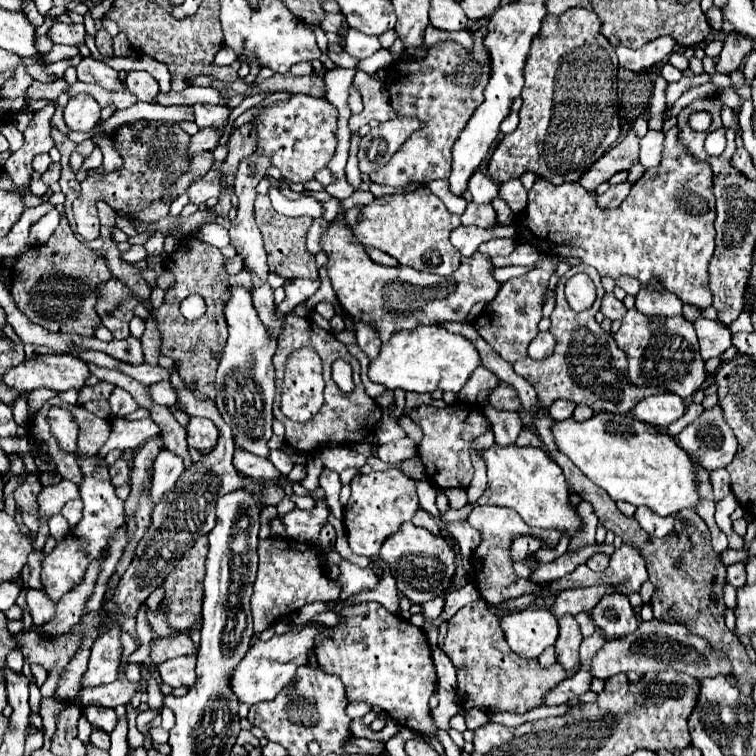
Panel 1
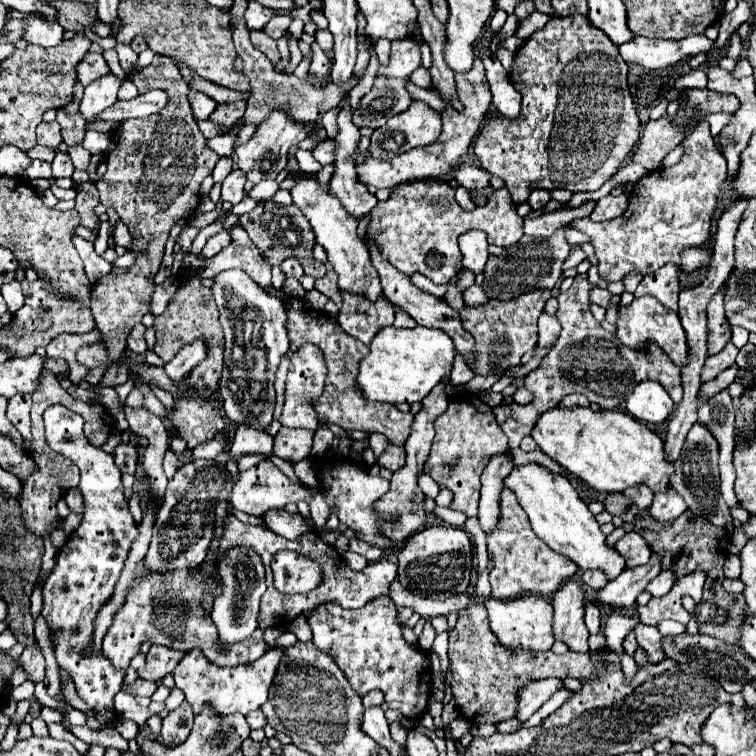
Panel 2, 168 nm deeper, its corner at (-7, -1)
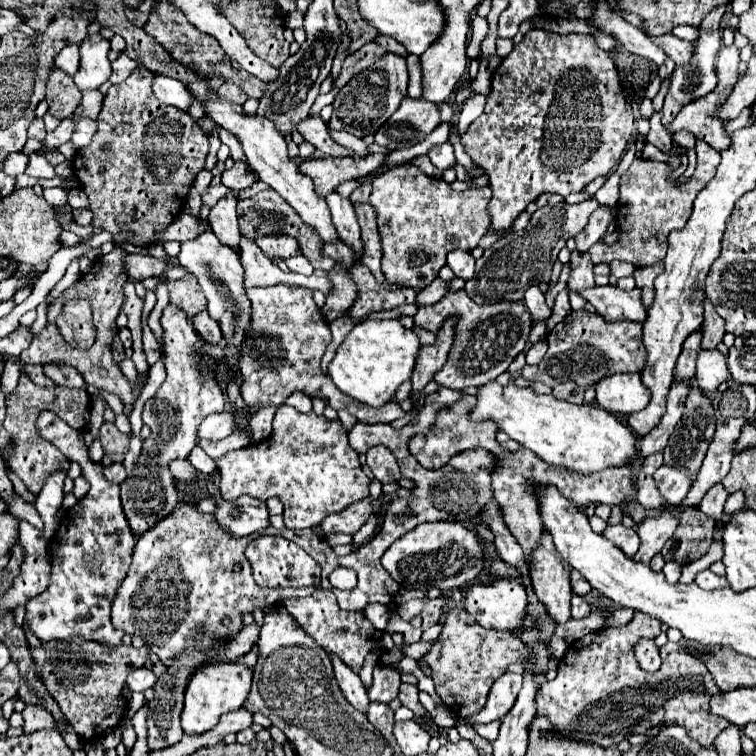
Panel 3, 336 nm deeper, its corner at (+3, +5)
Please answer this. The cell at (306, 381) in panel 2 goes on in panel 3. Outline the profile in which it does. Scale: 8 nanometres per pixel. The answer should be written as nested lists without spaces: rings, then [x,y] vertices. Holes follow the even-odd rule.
[[[288,405],[278,407],[272,435],[266,441],[222,455],[216,461],[216,469],[220,473],[220,493],[226,501],[234,501],[240,495],[250,495],[258,501],[278,497],[284,503],[284,525],[288,529],[316,527],[326,515],[340,513],[350,503],[366,499],[370,485],[358,461],[358,453],[348,445],[348,431],[338,419],[328,421],[324,415],[316,415],[314,411],[300,413]]]

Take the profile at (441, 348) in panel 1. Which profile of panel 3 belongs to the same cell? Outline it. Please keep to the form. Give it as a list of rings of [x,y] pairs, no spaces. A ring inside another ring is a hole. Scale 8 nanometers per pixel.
[[[364,319],[352,327],[338,347],[334,359],[328,365],[328,375],[334,385],[352,399],[370,407],[382,407],[394,397],[398,387],[412,377],[418,351],[418,335],[412,329],[404,329],[400,321]]]

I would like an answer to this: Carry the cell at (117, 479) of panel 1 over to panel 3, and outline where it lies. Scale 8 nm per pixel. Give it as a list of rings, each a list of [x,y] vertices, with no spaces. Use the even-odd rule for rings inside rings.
[[[104,421],[100,427],[100,443],[104,447],[104,453],[112,459],[112,461],[122,461],[126,451],[128,451],[128,435],[120,433],[116,429],[114,423]]]

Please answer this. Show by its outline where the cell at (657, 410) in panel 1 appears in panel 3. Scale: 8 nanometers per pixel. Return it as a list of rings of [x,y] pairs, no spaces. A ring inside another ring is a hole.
[[[616,373],[596,385],[596,403],[608,413],[634,413],[646,407],[650,391],[642,385],[640,373]]]

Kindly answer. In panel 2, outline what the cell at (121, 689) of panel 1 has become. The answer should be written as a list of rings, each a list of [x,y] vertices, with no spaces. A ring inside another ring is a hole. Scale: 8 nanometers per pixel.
[[[138,677],[134,683],[122,685],[122,691],[128,693],[128,695],[134,695],[134,697],[152,697],[154,691],[156,691],[156,683]]]

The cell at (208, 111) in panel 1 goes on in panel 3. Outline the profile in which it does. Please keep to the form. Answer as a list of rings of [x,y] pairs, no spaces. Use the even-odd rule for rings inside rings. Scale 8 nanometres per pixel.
[[[156,75],[154,77],[154,95],[164,103],[164,105],[174,105],[178,109],[186,109],[194,97],[192,93],[186,89],[186,85],[182,85],[182,81],[172,79],[172,77],[164,77],[164,75]]]

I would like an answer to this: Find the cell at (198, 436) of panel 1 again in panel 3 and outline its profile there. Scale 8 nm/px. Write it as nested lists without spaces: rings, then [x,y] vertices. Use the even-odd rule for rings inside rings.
[[[166,305],[160,317],[162,325],[162,353],[166,379],[152,399],[146,401],[142,421],[150,427],[152,435],[144,441],[140,459],[134,463],[140,469],[134,469],[120,483],[122,509],[126,513],[132,533],[138,537],[152,529],[158,523],[146,523],[148,519],[136,517],[154,517],[158,521],[166,519],[178,505],[178,487],[176,479],[170,473],[170,461],[186,459],[196,445],[196,429],[204,417],[210,413],[220,413],[226,407],[226,399],[218,381],[218,373],[212,367],[222,365],[222,345],[202,341],[194,329],[190,317],[176,305]]]

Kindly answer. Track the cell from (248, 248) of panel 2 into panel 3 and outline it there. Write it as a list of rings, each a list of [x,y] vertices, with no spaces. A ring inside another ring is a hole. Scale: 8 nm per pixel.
[[[228,193],[210,209],[210,215],[208,215],[210,229],[224,245],[230,245],[230,247],[238,247],[238,241],[240,241],[236,203],[238,199],[232,193]]]

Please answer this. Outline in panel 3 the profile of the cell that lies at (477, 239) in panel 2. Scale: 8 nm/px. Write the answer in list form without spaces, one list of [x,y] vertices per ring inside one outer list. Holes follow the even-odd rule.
[[[450,251],[448,253],[448,267],[454,271],[456,277],[468,281],[470,277],[474,277],[474,259],[468,251]]]

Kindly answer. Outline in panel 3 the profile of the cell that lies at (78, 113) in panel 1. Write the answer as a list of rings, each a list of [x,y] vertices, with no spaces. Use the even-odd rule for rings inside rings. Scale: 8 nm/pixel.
[[[88,35],[80,43],[80,67],[74,75],[74,81],[80,87],[80,91],[98,89],[104,81],[108,81],[112,73],[108,51],[110,41],[102,35]]]

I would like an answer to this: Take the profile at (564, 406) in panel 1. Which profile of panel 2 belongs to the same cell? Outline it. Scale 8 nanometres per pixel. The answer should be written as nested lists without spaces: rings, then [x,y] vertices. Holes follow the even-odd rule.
[[[568,395],[568,397],[564,397],[562,401],[560,401],[560,405],[562,407],[588,407],[590,403],[588,403],[588,399],[584,397],[584,395]]]

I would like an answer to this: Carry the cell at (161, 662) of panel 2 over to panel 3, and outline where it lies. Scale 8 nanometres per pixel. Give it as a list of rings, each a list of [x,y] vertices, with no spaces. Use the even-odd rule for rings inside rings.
[[[70,637],[64,641],[42,641],[40,647],[30,647],[30,651],[32,651],[34,671],[36,671],[38,679],[46,685],[48,693],[60,705],[60,711],[72,723],[76,735],[80,735],[84,741],[98,739],[104,731],[118,727],[118,723],[124,717],[124,711],[128,707],[128,701],[120,701],[120,689],[126,681],[126,675],[132,673],[132,669],[142,667],[144,661],[148,659],[146,647],[134,649],[132,645],[126,647],[124,643],[118,647],[110,647],[110,645],[104,645],[98,641],[88,641],[84,637]]]

